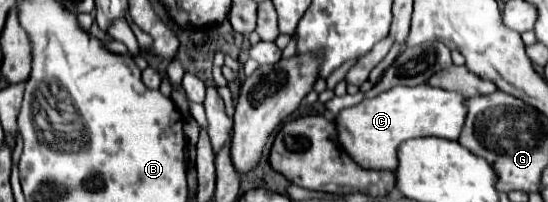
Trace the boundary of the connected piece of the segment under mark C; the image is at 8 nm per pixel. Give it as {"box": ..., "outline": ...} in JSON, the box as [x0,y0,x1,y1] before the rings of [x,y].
{"box":[335,85,465,169],"outline":[[[429,85],[393,87],[359,105],[341,109],[335,117],[337,143],[365,169],[397,169],[397,147],[413,137],[459,139],[465,123],[465,97]]]}

